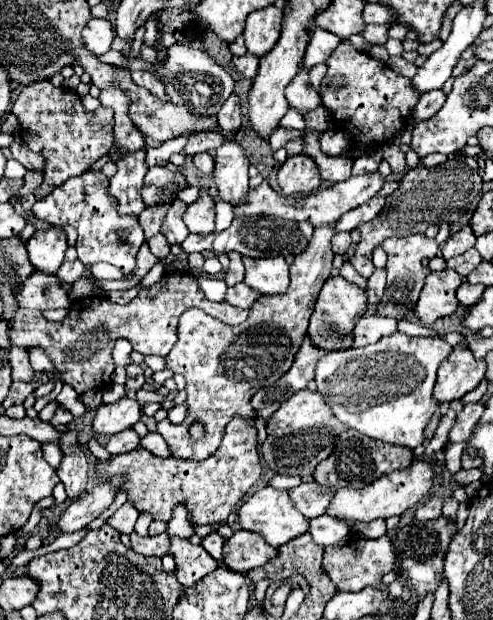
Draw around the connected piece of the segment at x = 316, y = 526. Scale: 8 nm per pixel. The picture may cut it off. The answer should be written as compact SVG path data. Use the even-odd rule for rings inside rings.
M324 514L320 518L310 520L310 530L308 532L312 534L316 544L332 546L332 544L344 540L350 534L350 524L344 522L344 520L336 520L336 518Z

